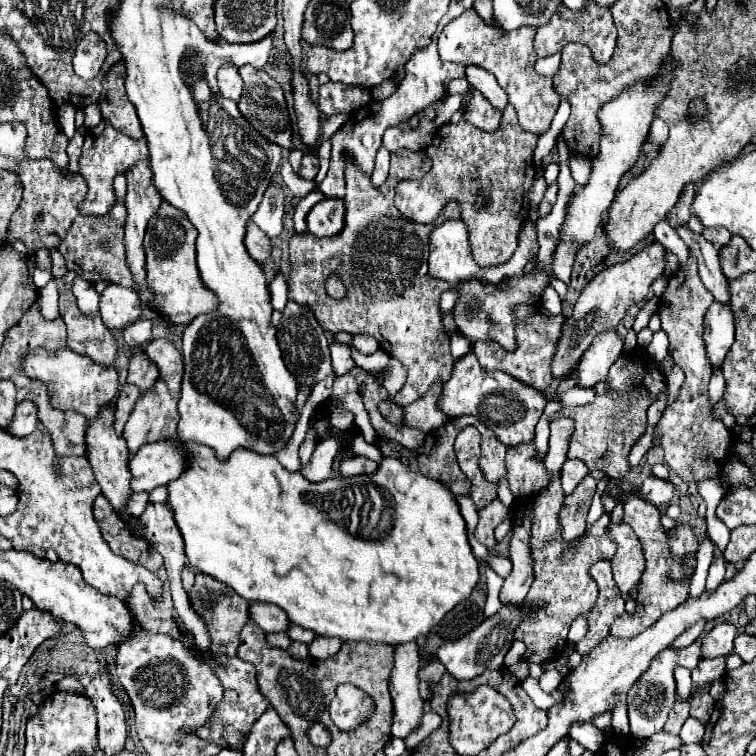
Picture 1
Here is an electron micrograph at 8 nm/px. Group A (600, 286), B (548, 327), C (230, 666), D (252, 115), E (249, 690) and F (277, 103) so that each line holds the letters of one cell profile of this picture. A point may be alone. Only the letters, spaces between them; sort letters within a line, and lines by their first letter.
A
B
C E
D F

